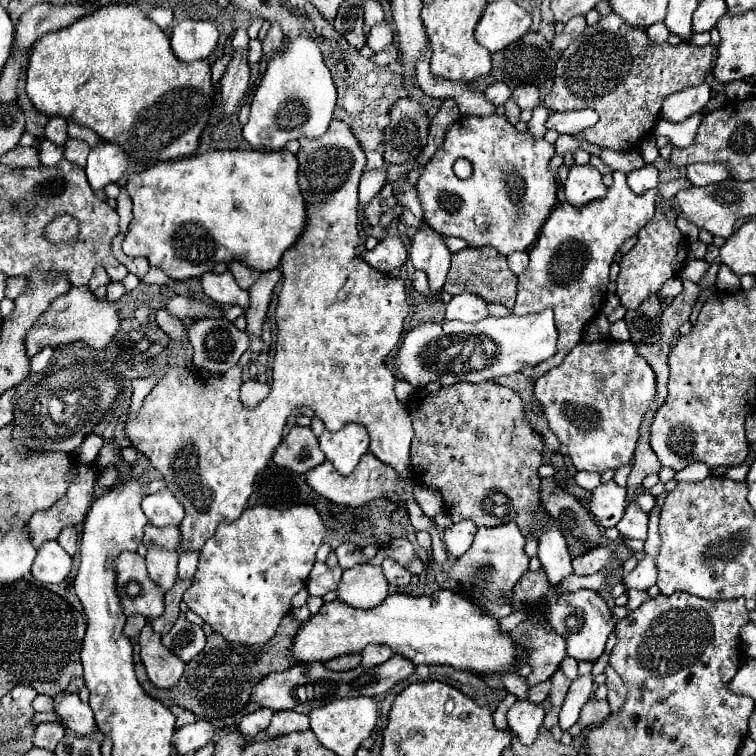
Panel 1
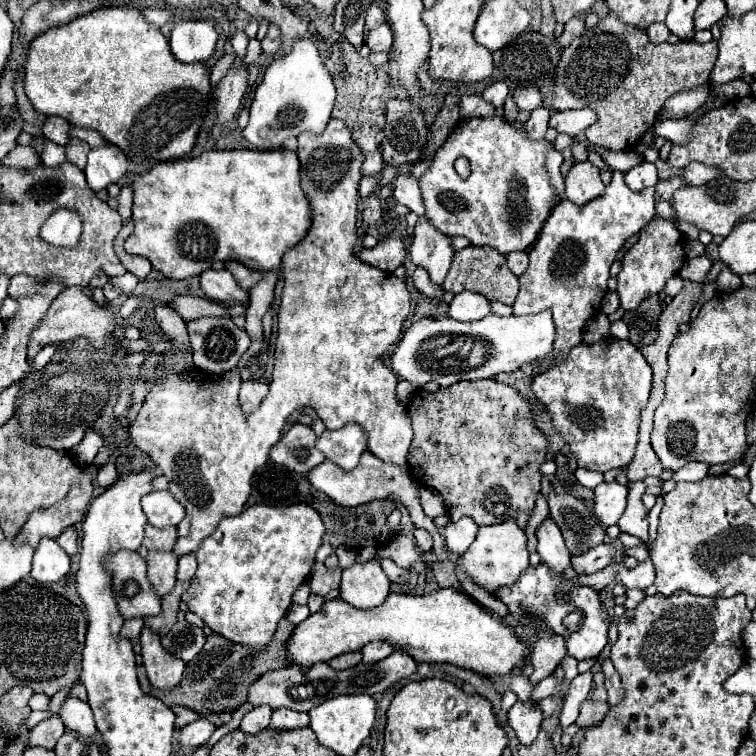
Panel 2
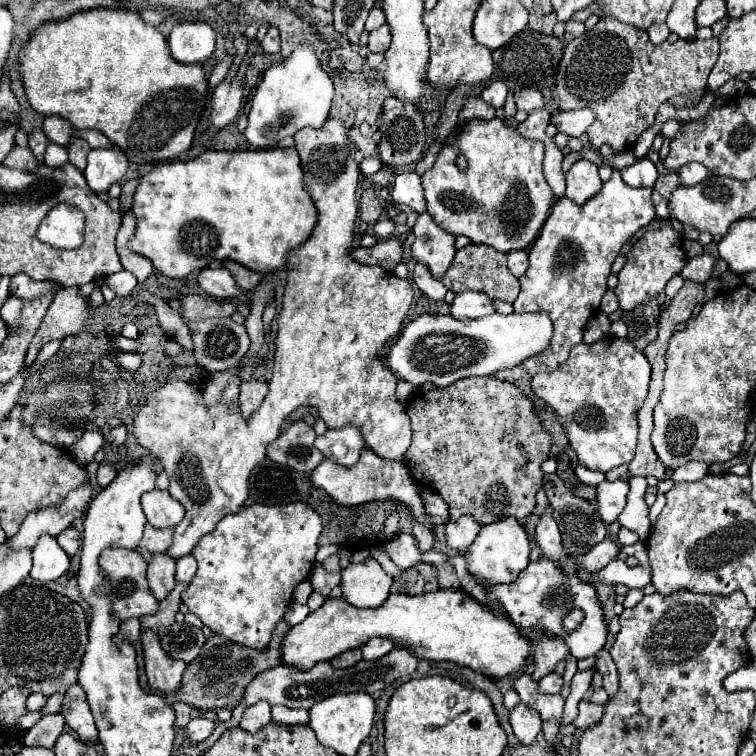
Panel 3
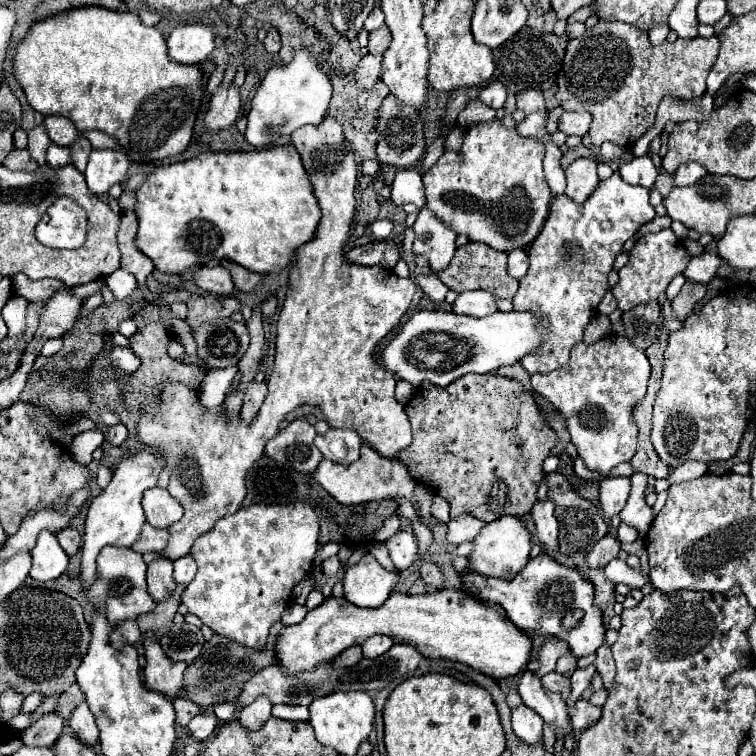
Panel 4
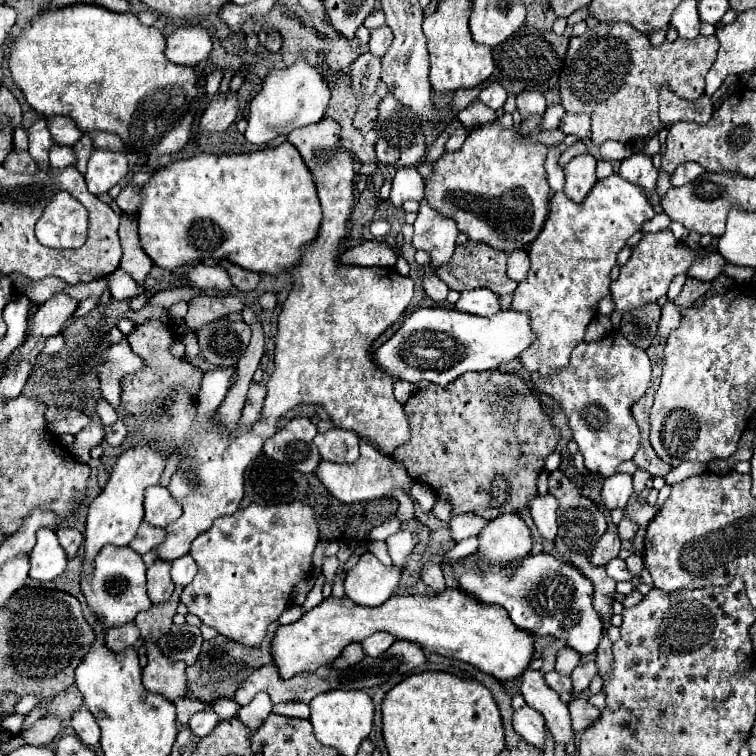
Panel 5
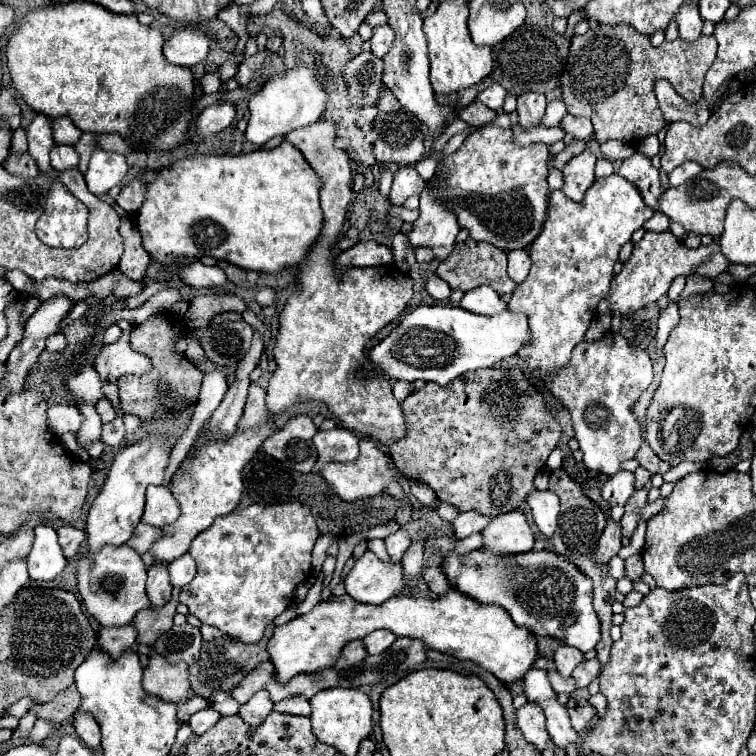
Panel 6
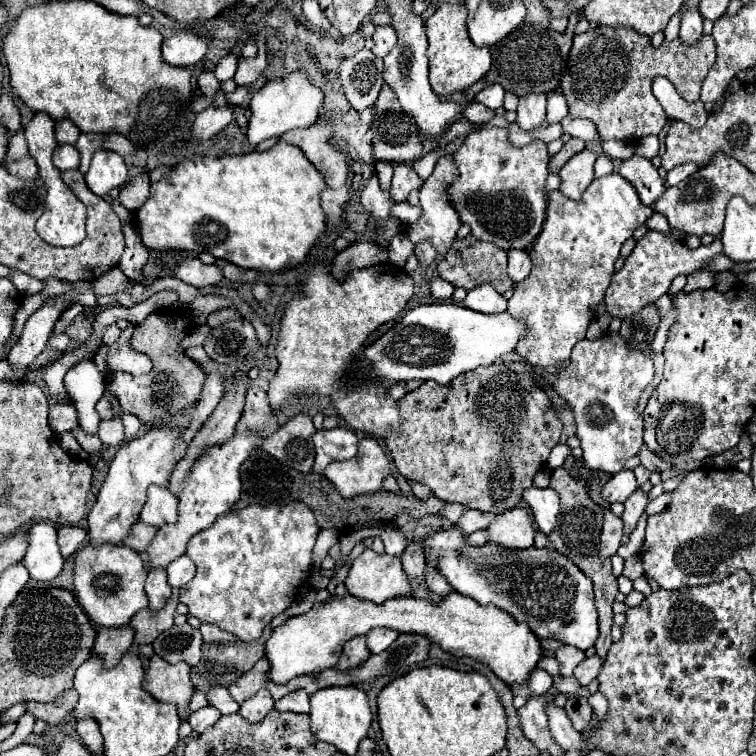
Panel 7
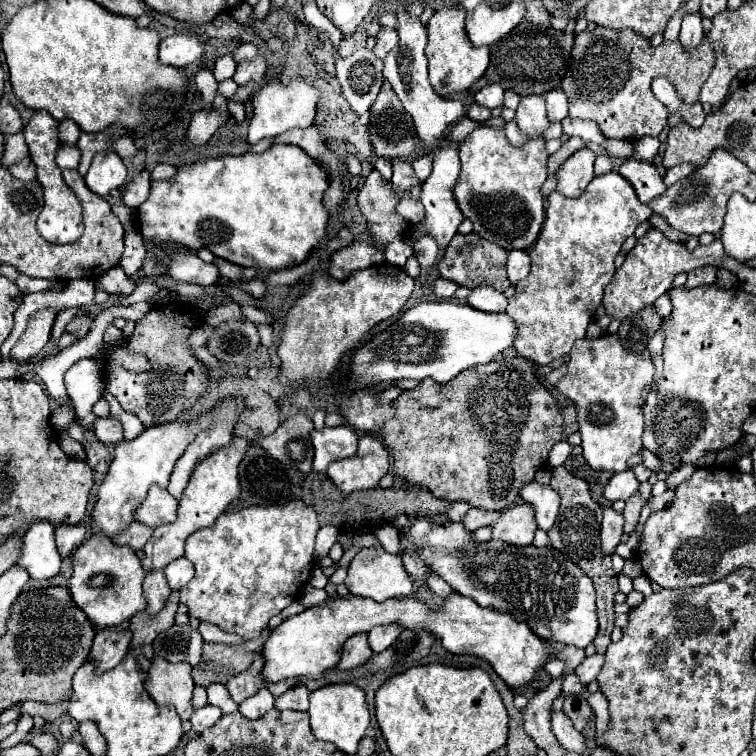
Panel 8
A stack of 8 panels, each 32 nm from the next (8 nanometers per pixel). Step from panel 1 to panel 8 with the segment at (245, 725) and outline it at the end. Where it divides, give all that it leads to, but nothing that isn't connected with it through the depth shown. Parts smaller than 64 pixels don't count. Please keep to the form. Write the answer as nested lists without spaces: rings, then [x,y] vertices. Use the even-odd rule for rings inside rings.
[[[258,690],[254,696],[250,696],[240,704],[240,712],[244,712],[244,716],[252,720],[262,718],[272,708],[274,708],[274,696],[268,690]]]

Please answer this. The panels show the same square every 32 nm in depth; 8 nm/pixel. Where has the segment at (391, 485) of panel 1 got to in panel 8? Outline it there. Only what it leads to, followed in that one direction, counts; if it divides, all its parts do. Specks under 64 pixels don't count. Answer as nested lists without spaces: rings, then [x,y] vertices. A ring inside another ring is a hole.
[[[364,434],[358,440],[356,456],[336,460],[328,466],[328,476],[344,492],[378,488],[380,478],[390,468],[390,452],[374,434]]]

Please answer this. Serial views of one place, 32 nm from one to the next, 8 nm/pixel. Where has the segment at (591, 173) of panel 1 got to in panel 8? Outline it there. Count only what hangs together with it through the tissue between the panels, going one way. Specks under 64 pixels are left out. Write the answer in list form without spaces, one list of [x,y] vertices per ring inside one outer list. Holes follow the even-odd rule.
[[[588,146],[574,152],[556,172],[556,190],[568,198],[578,198],[594,178],[594,158],[596,154]]]

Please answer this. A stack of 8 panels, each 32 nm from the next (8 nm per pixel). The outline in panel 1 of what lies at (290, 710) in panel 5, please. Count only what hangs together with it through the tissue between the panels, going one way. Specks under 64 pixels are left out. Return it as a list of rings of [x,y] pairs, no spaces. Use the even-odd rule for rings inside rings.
[[[280,710],[280,712],[274,712],[268,730],[258,734],[256,738],[264,738],[264,736],[274,738],[274,736],[282,736],[282,734],[290,734],[290,732],[302,732],[302,730],[308,730],[308,716],[306,714]]]

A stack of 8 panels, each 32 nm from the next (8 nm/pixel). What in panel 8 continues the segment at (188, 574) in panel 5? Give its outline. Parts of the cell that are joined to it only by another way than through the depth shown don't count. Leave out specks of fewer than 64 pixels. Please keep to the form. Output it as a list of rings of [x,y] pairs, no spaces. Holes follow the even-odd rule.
[[[178,558],[164,568],[164,574],[166,574],[168,586],[172,590],[180,590],[182,586],[186,586],[194,578],[194,566],[186,558]]]

